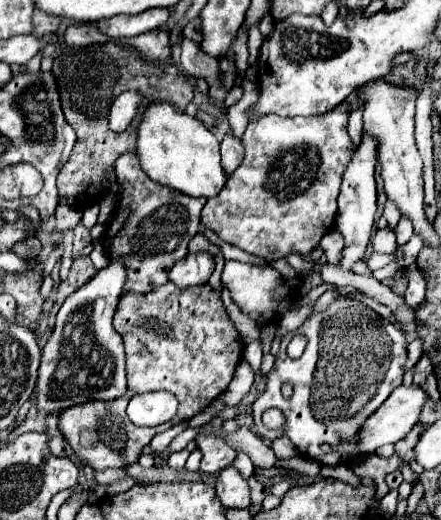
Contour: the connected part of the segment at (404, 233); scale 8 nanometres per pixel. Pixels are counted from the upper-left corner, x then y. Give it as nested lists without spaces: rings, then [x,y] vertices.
[[[401,217],[401,221],[395,227],[395,235],[397,235],[399,245],[405,245],[409,241],[409,237],[413,235],[413,223],[409,217]]]

